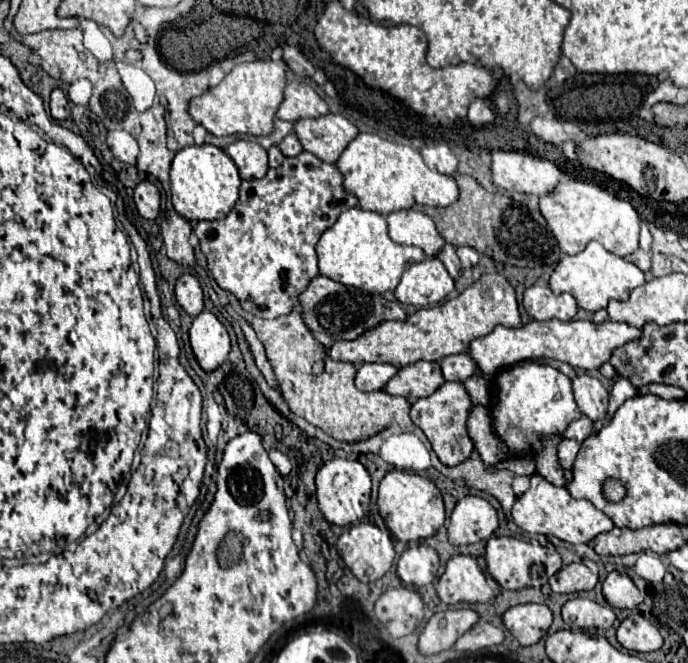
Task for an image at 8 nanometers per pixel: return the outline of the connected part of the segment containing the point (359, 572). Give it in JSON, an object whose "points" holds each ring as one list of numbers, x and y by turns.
{"points":[[370,522,344,530,336,548,360,582,374,582,382,578,396,556,392,540]]}

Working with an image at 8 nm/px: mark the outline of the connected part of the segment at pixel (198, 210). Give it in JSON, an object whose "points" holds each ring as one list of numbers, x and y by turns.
{"points":[[192,144,178,150,172,160,170,182,172,182,172,204,176,212,190,222,226,218,238,200,238,190,242,184,232,158,228,158,228,154,222,148,212,144,202,146]]}

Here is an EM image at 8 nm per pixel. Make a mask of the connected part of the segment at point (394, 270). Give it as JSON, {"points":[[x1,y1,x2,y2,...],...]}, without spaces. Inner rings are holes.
{"points":[[350,208,342,212,336,224,322,234,320,242,316,244,316,252,322,276,372,294,384,294,396,290,402,272,426,258,424,250,416,246,402,246,390,240,386,218,378,212,362,208]]}

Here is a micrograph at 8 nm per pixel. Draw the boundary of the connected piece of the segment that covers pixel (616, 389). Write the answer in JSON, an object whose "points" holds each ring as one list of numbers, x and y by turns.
{"points":[[616,378,614,384,612,384,612,390,610,390,610,404,608,404,606,416,594,424,594,432,600,432,600,430,612,420,614,412,616,412,628,398,632,398,632,396,636,396,636,394,638,394,638,388,636,388,636,386,632,386,626,378]]}

